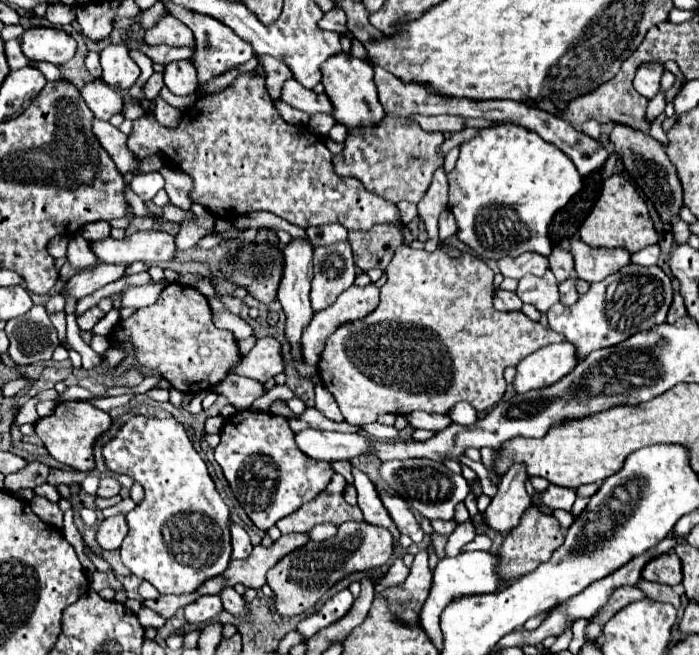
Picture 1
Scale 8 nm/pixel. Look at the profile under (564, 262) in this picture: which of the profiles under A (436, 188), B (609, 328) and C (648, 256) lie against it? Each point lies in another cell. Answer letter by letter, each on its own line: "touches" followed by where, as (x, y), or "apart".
A: apart
B: apart
C: apart

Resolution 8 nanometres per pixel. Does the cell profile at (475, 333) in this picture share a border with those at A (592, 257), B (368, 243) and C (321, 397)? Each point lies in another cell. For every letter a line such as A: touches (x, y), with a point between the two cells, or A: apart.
A: apart
B: touches (392, 256)
C: touches (334, 399)

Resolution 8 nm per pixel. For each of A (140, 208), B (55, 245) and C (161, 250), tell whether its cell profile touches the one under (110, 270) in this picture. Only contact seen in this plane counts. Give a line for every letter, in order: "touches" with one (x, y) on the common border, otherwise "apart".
A: apart
B: apart
C: touches (114, 263)

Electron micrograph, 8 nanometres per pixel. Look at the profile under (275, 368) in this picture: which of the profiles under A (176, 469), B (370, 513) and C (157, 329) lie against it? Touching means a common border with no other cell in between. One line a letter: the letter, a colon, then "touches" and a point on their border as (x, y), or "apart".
A: apart
B: apart
C: touches (236, 363)

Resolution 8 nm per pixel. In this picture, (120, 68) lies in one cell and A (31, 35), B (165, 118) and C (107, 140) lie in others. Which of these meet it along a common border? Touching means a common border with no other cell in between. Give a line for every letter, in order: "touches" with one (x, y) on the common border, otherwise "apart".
A: apart
B: apart
C: apart

